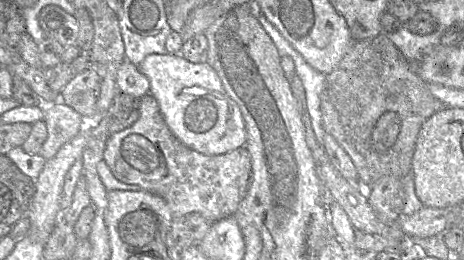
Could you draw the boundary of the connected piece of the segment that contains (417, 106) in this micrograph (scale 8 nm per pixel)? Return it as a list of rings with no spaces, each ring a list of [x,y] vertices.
[[[385,33],[353,41],[336,68],[325,76],[320,93],[323,128],[351,158],[366,188],[382,177],[403,178],[411,172],[422,125],[444,108]]]

